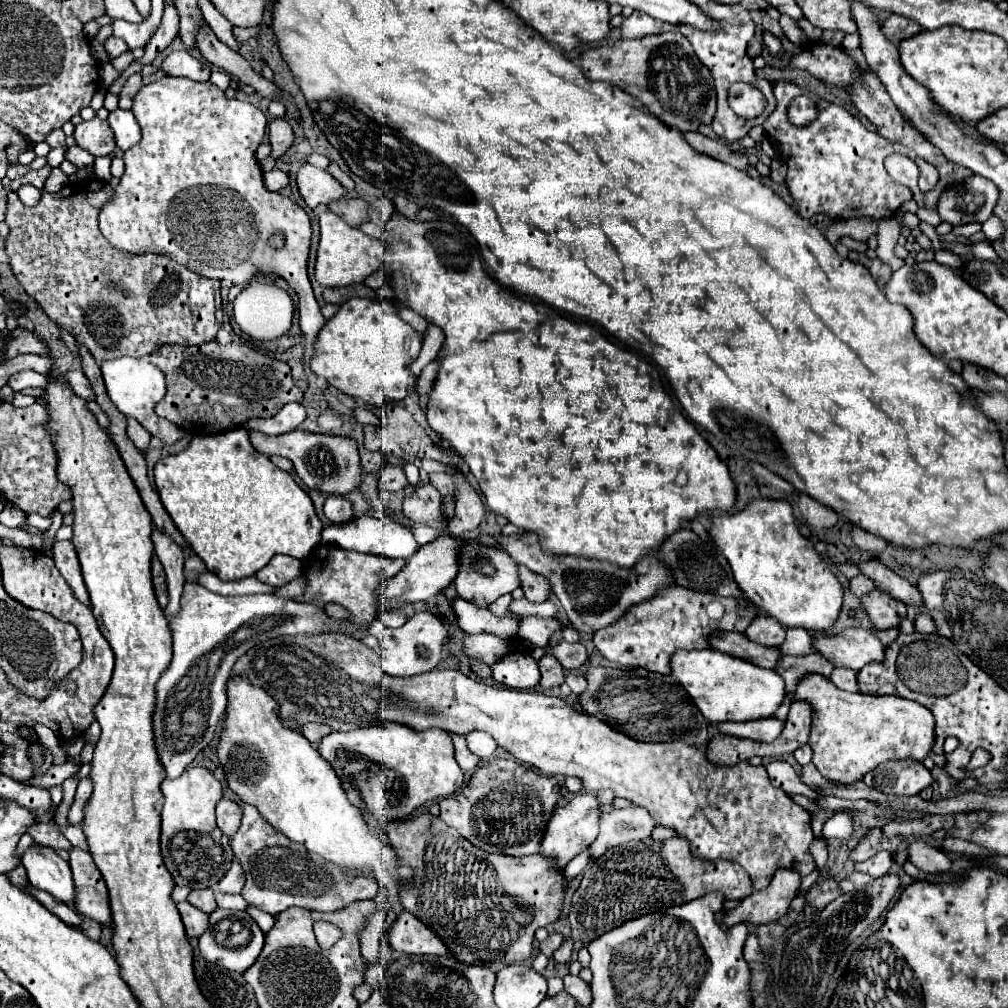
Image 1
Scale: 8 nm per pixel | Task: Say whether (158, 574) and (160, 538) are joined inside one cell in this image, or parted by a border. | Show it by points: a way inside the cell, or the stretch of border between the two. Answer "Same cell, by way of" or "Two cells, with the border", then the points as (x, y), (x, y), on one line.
Two cells, with the border (154, 555), (157, 555), (159, 557), (159, 560), (161, 561), (161, 564), (163, 565), (166, 574), (169, 605), (164, 609)

